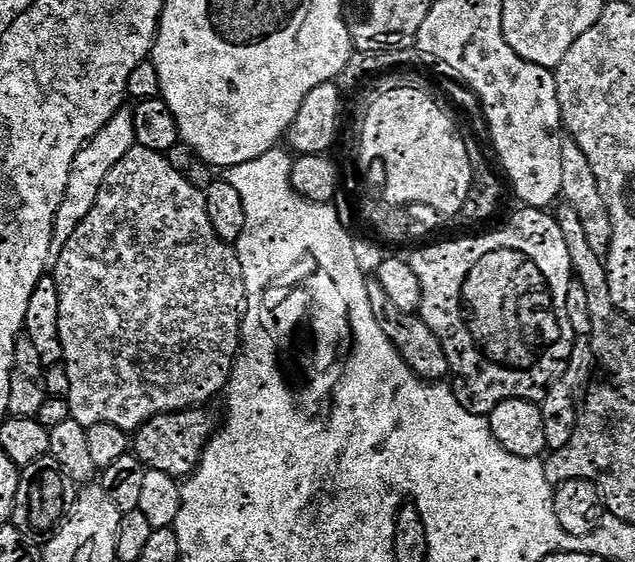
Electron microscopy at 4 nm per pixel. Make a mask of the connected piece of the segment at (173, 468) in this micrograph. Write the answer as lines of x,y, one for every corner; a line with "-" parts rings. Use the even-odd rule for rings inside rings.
205,409
171,411
167,415
156,415
149,423
138,427
131,439
135,455
146,468
162,471
174,477
189,477
201,464
201,454
213,438
215,422

